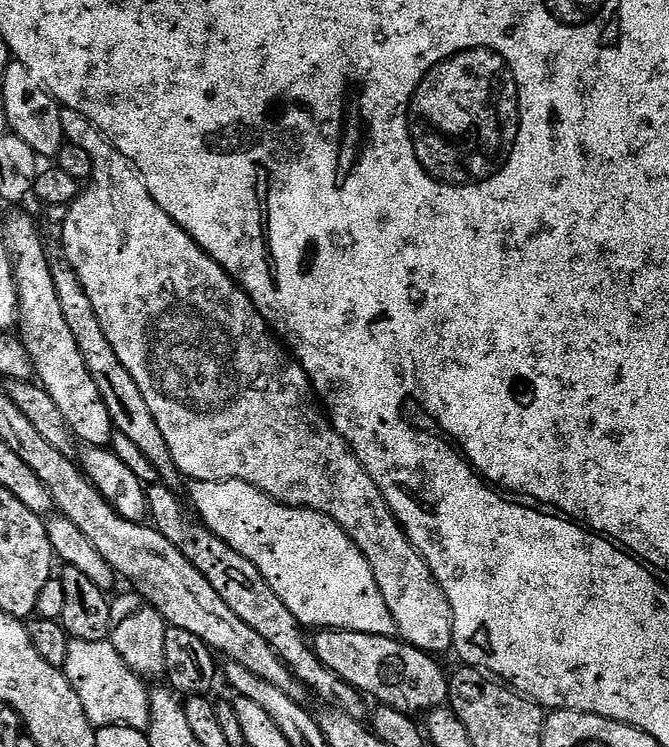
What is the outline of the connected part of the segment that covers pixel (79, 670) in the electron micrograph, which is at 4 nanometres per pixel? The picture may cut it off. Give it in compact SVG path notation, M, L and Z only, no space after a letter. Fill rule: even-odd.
M72 640L64 653L62 671L81 698L89 719L99 729L112 723L141 730L149 727L150 692L144 689L145 681L128 667L108 640Z

